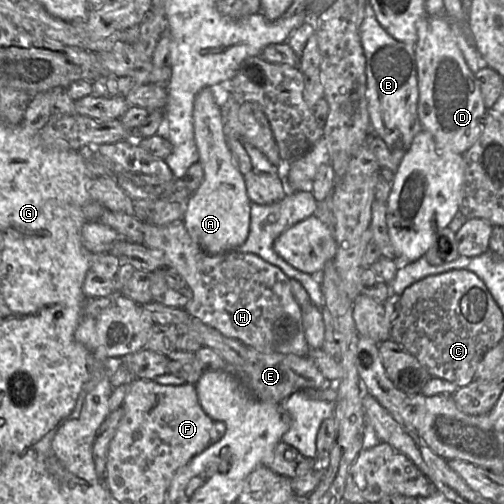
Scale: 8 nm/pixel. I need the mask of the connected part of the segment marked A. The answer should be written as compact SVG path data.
M212 87L202 89L193 109L194 134L204 179L185 202L183 221L191 238L208 254L217 255L237 249L247 239L251 221L251 201L244 175L235 166L224 134L223 115Z

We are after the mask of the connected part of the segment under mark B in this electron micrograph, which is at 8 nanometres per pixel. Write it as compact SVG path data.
M368 3L360 26L361 45L366 58L366 98L371 132L387 145L396 163L400 163L414 137L423 130L418 116L418 82L415 46L391 37L376 19Z

